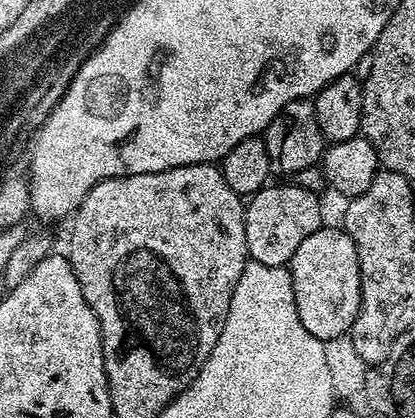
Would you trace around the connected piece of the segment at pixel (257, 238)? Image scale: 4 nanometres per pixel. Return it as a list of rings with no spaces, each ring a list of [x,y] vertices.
[[[266,185],[262,191],[248,196],[245,203],[245,232],[247,249],[252,262],[259,265],[283,267],[289,264],[295,249],[323,225],[318,192],[296,185],[273,187]]]

